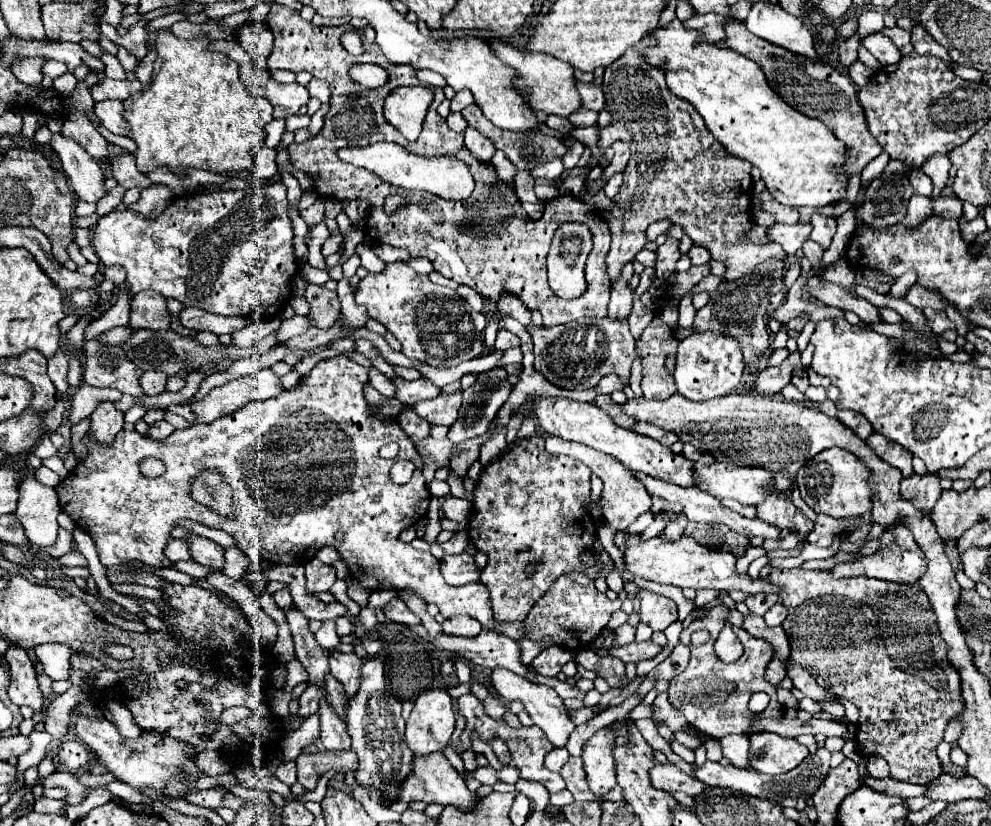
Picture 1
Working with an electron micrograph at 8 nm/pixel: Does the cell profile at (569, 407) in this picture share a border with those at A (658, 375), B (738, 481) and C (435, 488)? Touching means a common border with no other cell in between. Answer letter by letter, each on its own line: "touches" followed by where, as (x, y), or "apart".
A: apart
B: touches (693, 474)
C: apart

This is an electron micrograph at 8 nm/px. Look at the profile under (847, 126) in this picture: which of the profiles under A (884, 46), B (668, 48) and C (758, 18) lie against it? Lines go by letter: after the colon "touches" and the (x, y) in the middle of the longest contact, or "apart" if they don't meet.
A: apart
B: touches (792, 106)
C: touches (776, 45)

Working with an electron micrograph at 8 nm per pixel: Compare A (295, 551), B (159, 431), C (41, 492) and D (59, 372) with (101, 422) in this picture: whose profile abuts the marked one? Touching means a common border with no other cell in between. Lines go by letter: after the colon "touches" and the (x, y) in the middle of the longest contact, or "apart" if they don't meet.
A: touches (100, 442)
B: apart
C: apart
D: apart

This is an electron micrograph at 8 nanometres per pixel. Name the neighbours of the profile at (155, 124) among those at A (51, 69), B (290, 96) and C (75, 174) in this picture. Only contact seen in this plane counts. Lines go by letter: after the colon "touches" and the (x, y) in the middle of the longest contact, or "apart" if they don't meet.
A: apart
B: touches (272, 107)
C: apart

